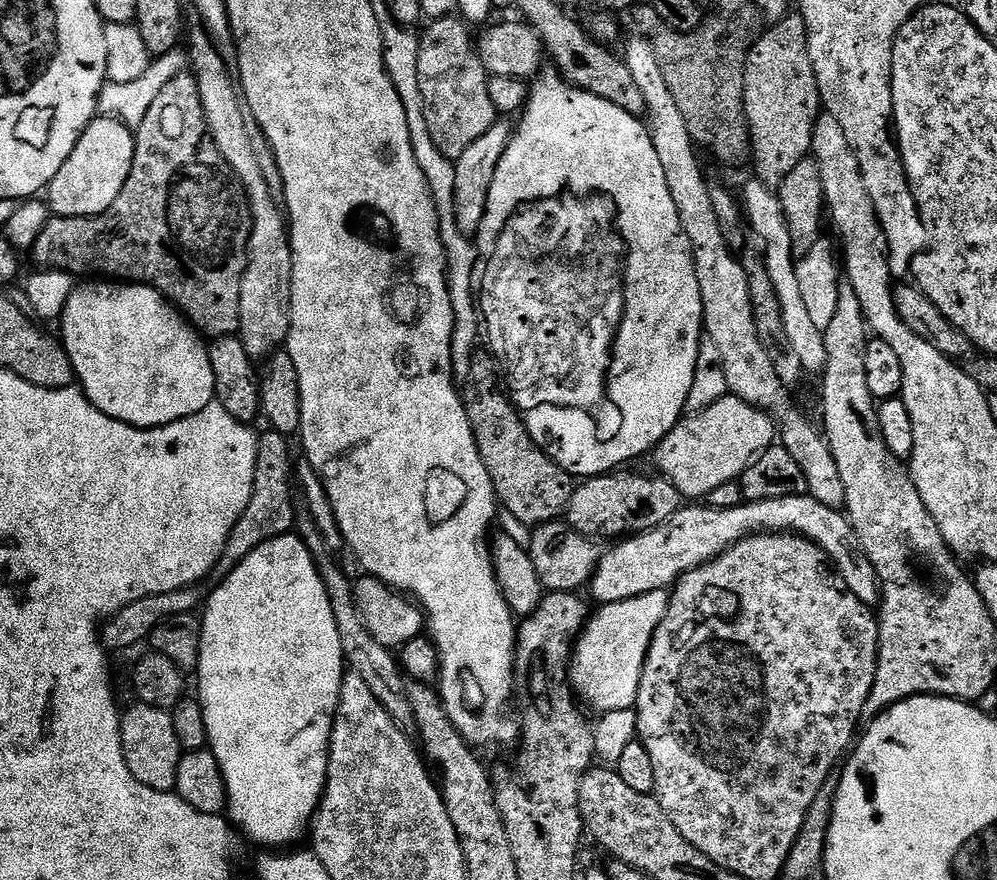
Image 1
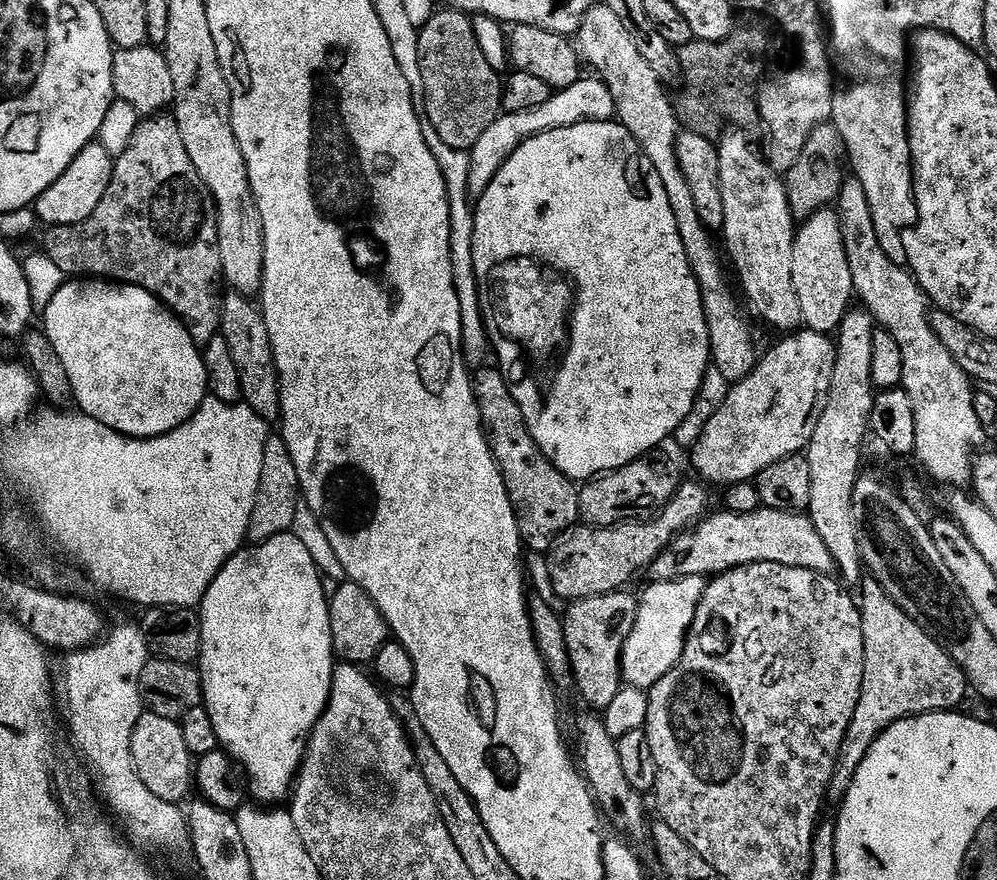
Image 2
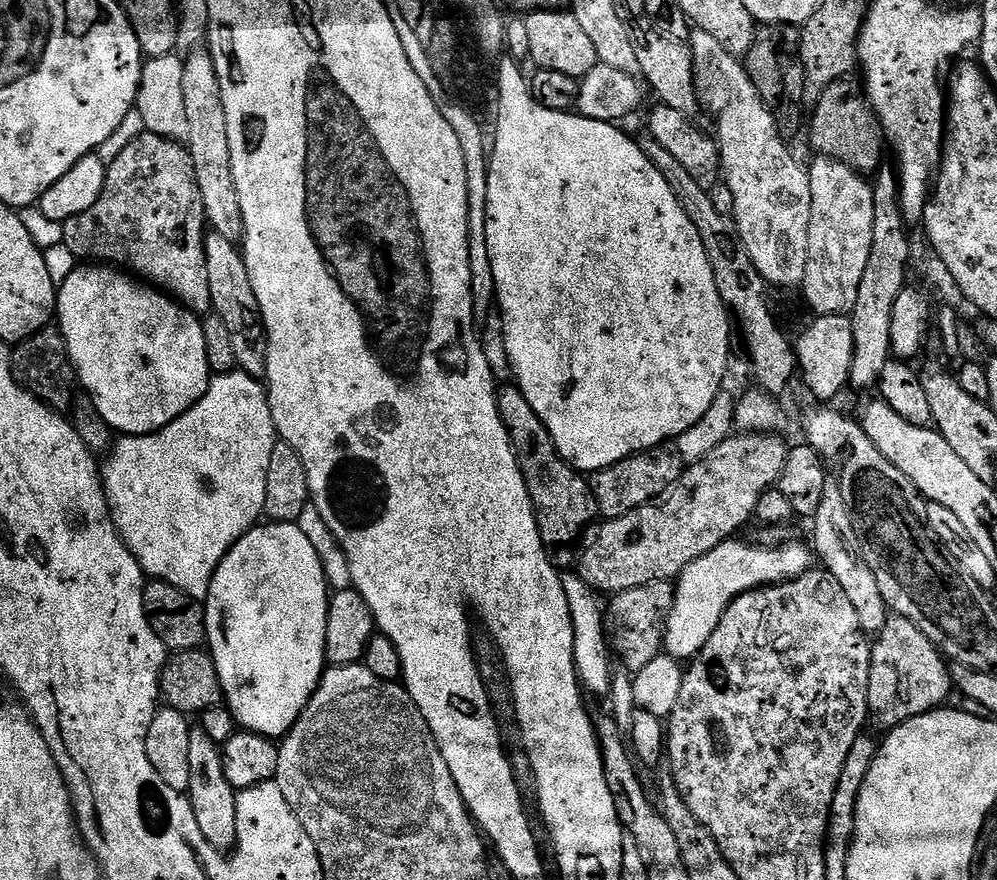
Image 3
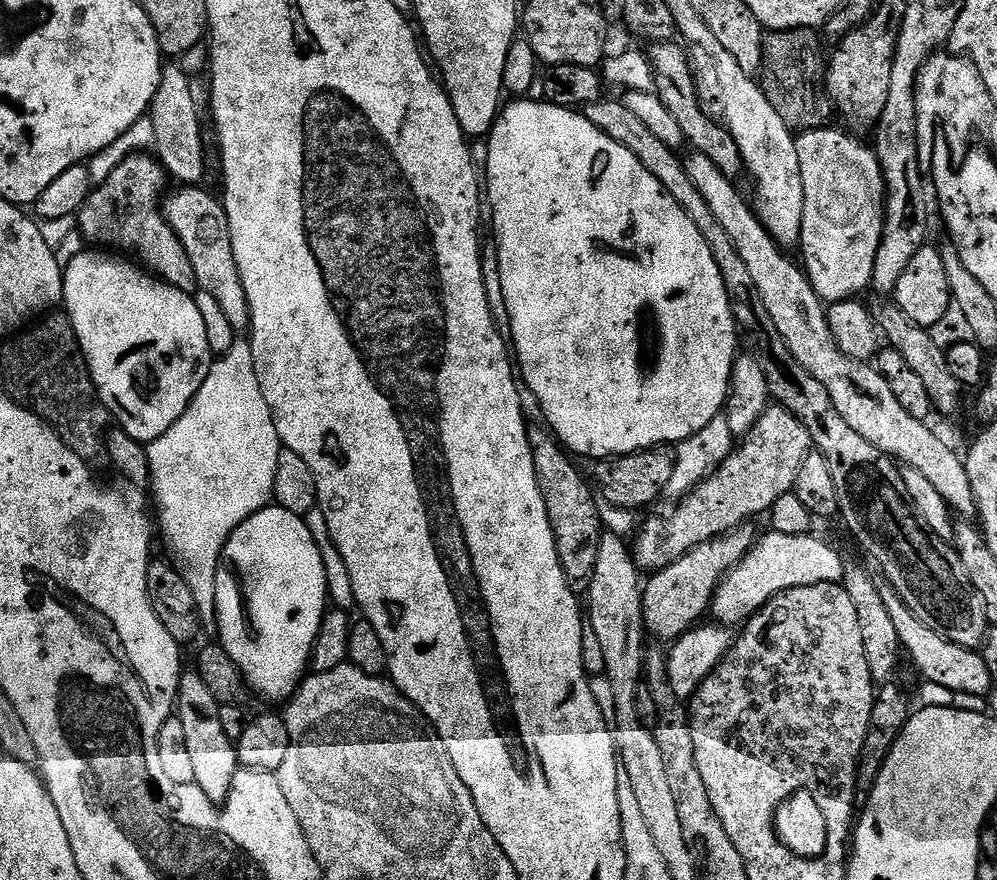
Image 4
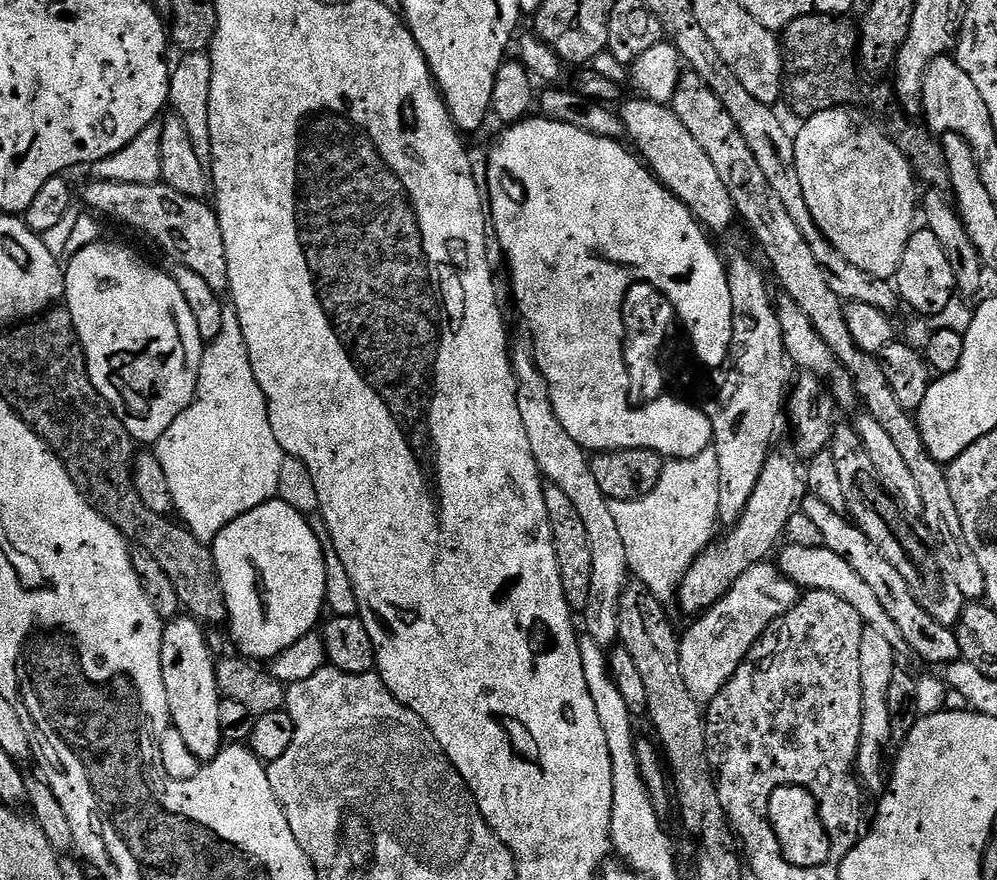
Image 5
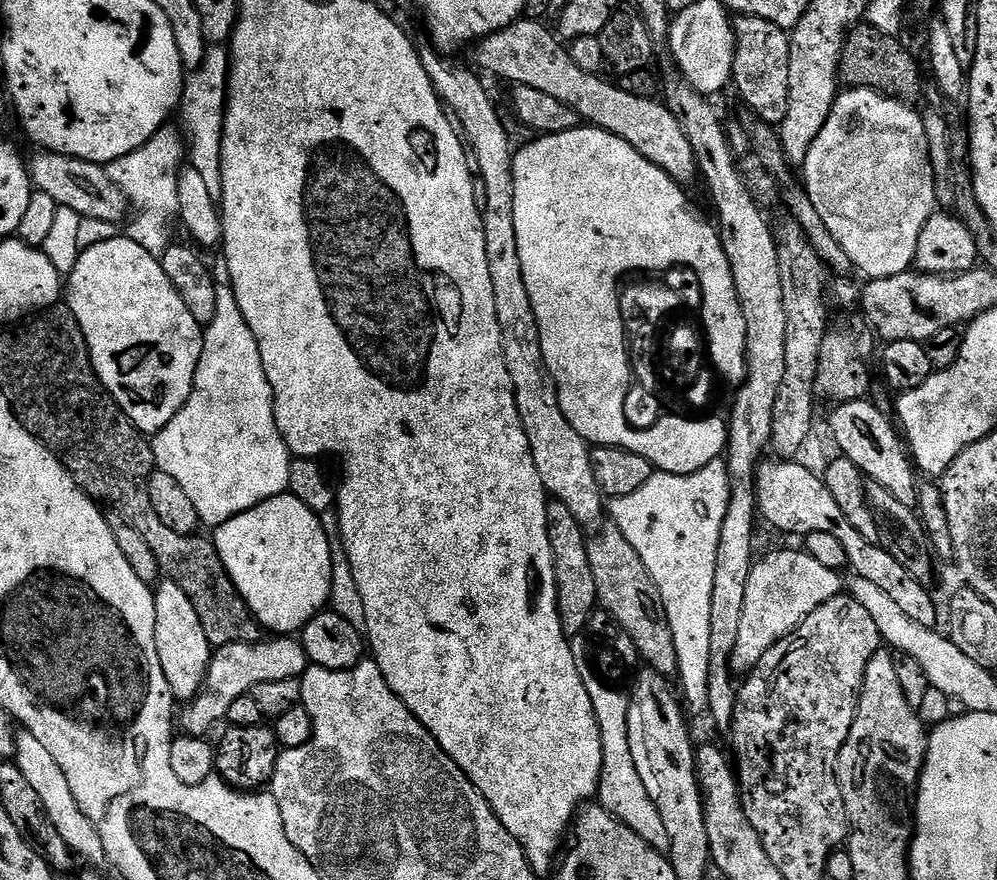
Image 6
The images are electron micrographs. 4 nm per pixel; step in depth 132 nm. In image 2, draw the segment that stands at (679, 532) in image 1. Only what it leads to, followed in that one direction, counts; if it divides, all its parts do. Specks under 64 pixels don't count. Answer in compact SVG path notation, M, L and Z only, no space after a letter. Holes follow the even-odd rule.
M761 506L757 512L719 511L705 515L695 527L681 532L676 537L674 551L663 552L652 563L650 575L653 581L674 580L679 575L719 574L731 568L764 563L767 560L788 564L790 567L810 568L819 573L832 574L837 571L836 560L832 557L811 515L800 510L767 506Z

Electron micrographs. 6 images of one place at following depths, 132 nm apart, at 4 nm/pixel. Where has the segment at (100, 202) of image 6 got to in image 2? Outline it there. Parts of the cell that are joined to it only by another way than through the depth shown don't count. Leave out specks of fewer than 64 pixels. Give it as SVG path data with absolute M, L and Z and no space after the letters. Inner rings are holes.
M229 291L224 298L223 331L226 333L228 347L232 350L232 359L240 365L240 378L243 395L250 401L251 407L261 413L269 414L280 405L280 373L276 371L276 354L272 349L272 335L264 317L261 305L236 292Z

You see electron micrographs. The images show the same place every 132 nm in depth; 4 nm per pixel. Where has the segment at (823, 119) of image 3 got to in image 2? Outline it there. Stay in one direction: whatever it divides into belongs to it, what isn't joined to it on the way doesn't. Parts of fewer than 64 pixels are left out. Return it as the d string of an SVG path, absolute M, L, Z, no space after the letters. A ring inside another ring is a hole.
M822 123L817 126L814 134L810 134L798 162L786 172L788 194L792 198L792 211L797 217L810 217L820 209L829 207L841 195L841 189L846 181L844 162L846 166L848 155L845 133L835 123Z

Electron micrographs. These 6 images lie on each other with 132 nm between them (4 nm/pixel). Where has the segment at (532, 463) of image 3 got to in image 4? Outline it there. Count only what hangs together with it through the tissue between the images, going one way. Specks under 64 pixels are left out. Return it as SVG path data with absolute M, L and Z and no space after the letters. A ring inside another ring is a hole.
M529 431L528 441L532 443L538 486L546 502L546 514L550 518L550 526L554 530L560 565L568 575L569 581L588 582L594 574L602 535L598 500L594 495L593 485L589 481L588 485L584 481L583 474L571 464L573 461L560 441L547 431L544 432Z

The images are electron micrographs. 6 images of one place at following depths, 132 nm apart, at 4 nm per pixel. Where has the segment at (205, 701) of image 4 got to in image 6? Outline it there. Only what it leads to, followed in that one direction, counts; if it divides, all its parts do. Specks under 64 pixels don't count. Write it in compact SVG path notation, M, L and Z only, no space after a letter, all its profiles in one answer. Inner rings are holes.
M164 578L155 585L154 595L154 646L158 646L158 662L162 662L162 674L166 674L166 682L170 682L170 690L177 701L195 700L208 677L208 667L214 651L212 643L206 638L202 621L198 619L182 586Z

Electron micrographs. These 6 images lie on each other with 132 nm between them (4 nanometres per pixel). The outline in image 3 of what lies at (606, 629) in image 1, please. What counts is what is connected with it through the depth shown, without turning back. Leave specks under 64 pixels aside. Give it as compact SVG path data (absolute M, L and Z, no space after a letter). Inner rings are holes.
M733 538L710 550L710 554L702 554L702 558L690 562L674 584L672 609L668 615L668 627L664 630L663 651L675 660L691 661L709 642L710 634L718 629L722 614L726 614L736 597L743 592L755 592L757 588L783 584L786 580L805 576L814 564L813 549L807 543L788 543L765 546L759 542L743 544L740 538Z

